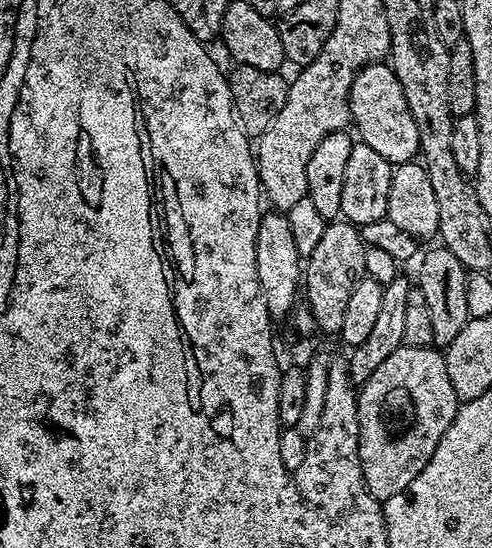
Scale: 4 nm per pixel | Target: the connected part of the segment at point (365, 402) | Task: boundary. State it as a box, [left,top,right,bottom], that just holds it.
[358,346,461,503]

